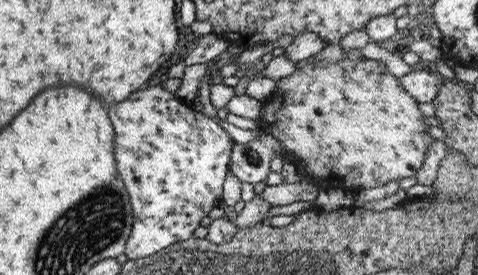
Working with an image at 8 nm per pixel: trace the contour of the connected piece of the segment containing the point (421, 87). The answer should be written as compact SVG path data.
M427 66L413 68L409 74L399 78L399 82L418 103L433 103L444 84L442 76Z

